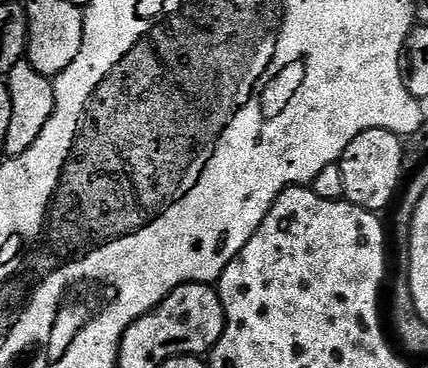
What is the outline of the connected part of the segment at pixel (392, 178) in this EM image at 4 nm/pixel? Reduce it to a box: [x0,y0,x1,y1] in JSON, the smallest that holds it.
[340,130,405,212]

